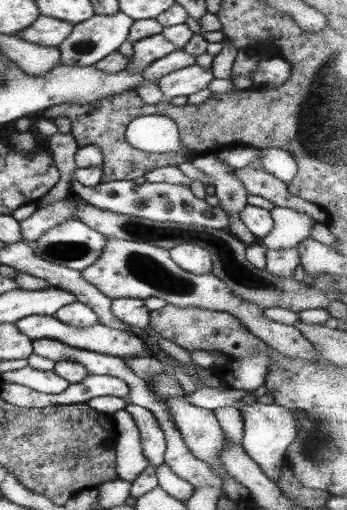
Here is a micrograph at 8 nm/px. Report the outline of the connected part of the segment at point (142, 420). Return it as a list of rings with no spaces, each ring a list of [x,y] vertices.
[[[126,402],[124,409],[131,414],[137,426],[144,458],[154,467],[154,470],[158,469],[163,464],[165,439],[157,420],[149,410],[141,406]]]

